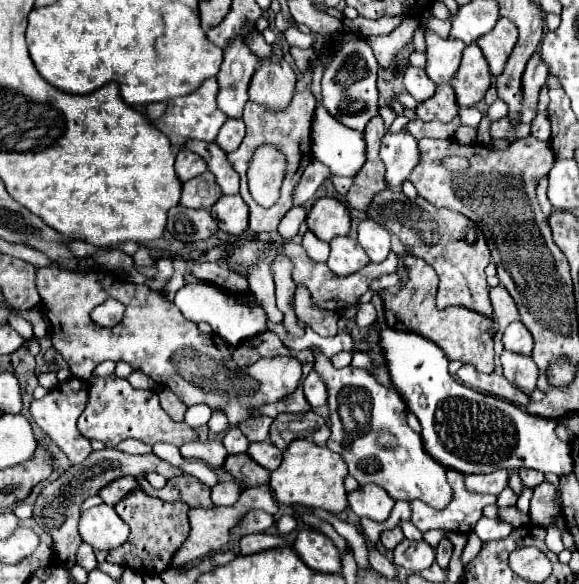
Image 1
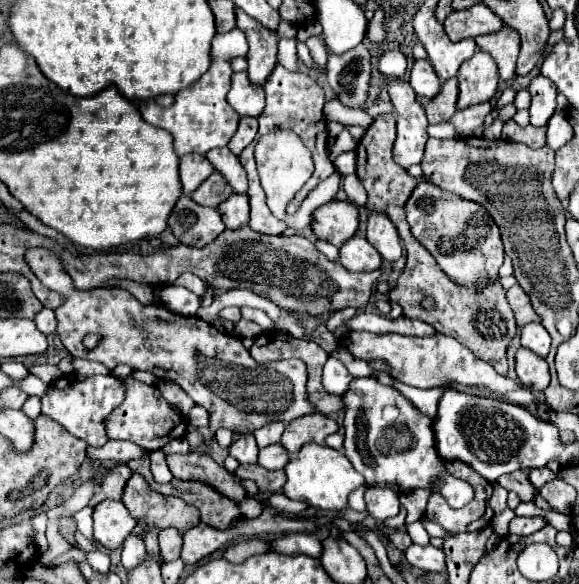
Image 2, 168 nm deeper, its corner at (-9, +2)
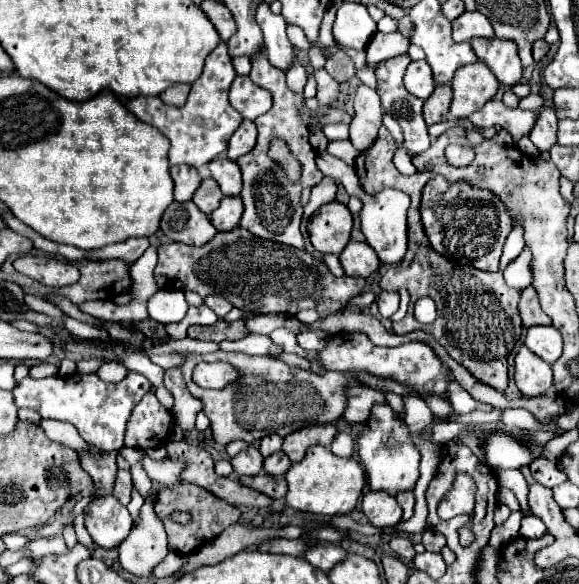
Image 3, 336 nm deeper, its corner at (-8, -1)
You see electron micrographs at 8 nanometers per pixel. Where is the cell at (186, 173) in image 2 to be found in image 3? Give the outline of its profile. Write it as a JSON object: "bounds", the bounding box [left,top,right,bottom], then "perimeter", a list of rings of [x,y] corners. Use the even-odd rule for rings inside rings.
{"bounds":[171,166,201,202],"perimeter":[[[171,166],[171,178],[173,178],[173,196],[177,202],[187,202],[191,200],[193,192],[197,190],[201,176],[197,170],[191,170],[189,166]]]}

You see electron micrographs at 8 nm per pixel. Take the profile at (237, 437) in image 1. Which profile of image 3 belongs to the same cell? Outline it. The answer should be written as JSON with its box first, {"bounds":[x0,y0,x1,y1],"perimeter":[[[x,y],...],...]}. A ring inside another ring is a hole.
{"bounds":[231,446,263,476],"perimeter":[[[249,446],[245,452],[237,454],[235,458],[231,458],[233,464],[233,472],[237,476],[257,476],[263,470],[263,456],[255,446]]]}

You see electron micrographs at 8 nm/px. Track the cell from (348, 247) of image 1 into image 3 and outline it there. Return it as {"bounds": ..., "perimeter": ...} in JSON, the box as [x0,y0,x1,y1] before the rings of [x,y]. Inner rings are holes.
{"bounds":[341,242,379,278],"perimeter":[[[349,242],[341,252],[341,266],[347,276],[369,278],[379,268],[379,256],[371,250],[367,242]]]}

